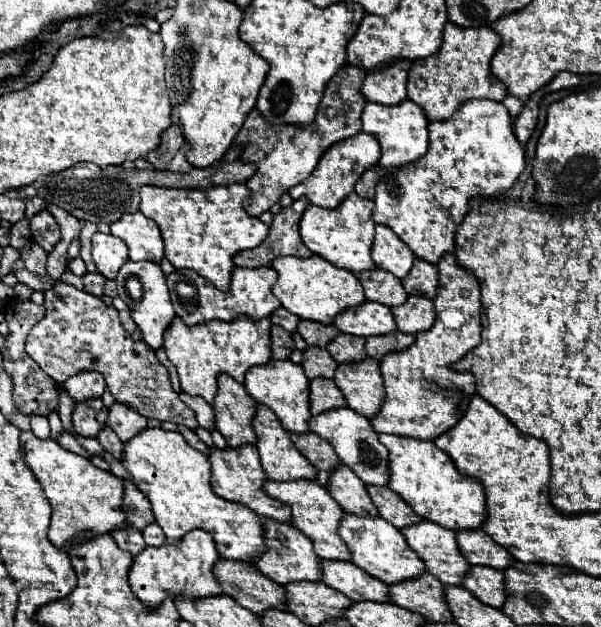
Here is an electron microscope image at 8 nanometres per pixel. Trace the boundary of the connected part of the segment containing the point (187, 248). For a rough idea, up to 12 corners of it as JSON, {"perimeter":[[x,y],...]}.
{"perimeter":[[246,184],[142,186],[176,270],[222,292],[268,226]]}

